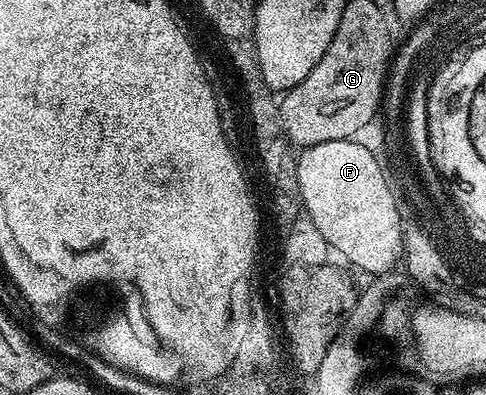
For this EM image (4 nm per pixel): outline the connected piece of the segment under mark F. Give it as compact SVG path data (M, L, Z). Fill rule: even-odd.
M354 139L322 142L318 146L310 146L299 153L298 159L296 160L296 174L297 186L299 188L299 203L302 205L303 211L307 216L312 219L312 224L318 226L318 231L322 233L322 238L326 238L329 249L335 255L337 252L338 255L345 256L354 267L361 268L364 272L370 272L369 274L391 273L397 267L395 264L399 265L401 263L404 254L404 234L401 228L402 212L400 208L399 210L396 209L396 202L398 206L398 196L396 200L394 194L396 192L393 186L388 183L383 176L383 170L379 168L377 153L366 149L364 146L360 146Z

